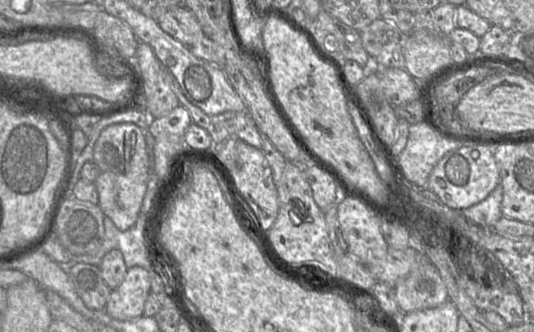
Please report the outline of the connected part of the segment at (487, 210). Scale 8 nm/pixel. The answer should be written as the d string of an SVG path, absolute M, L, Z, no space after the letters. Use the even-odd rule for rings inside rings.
M500 183L480 203L461 211L461 214L470 222L483 229L493 229L494 225L502 217L501 203L503 188Z

